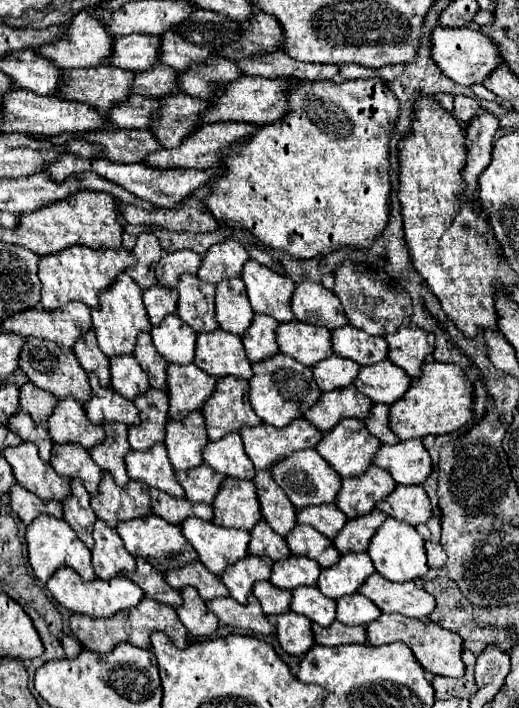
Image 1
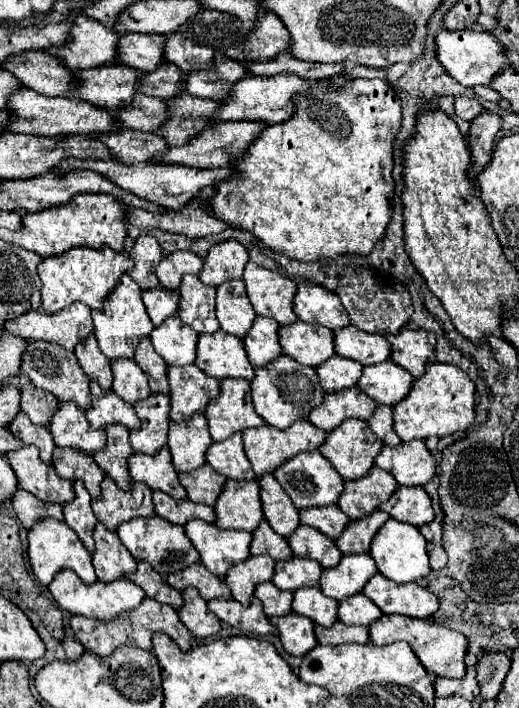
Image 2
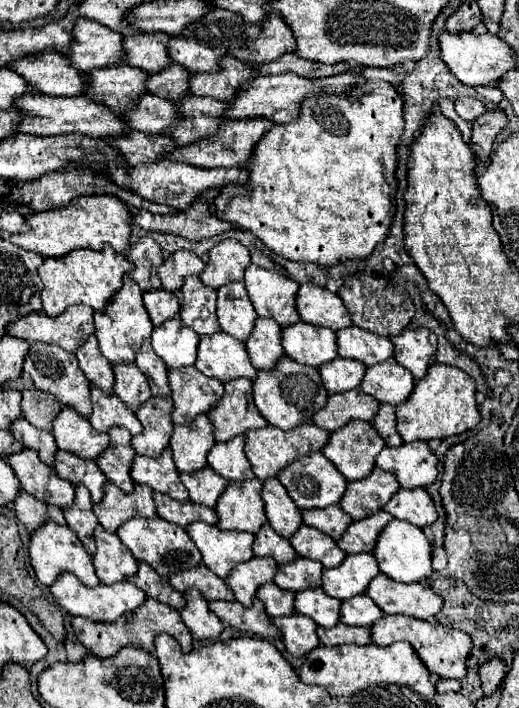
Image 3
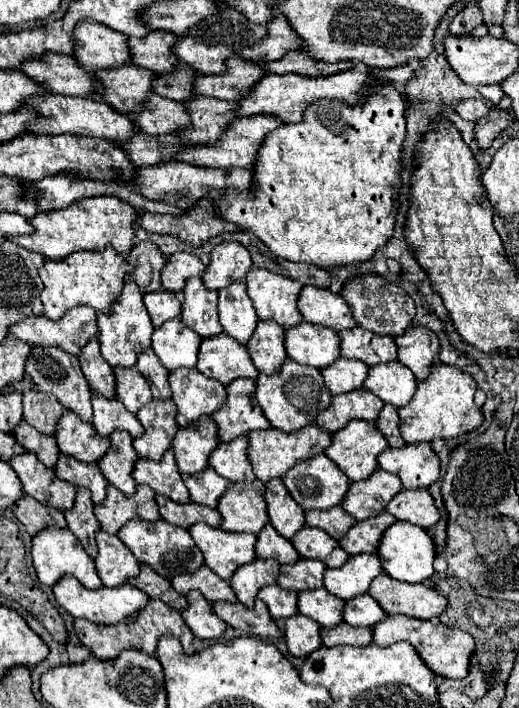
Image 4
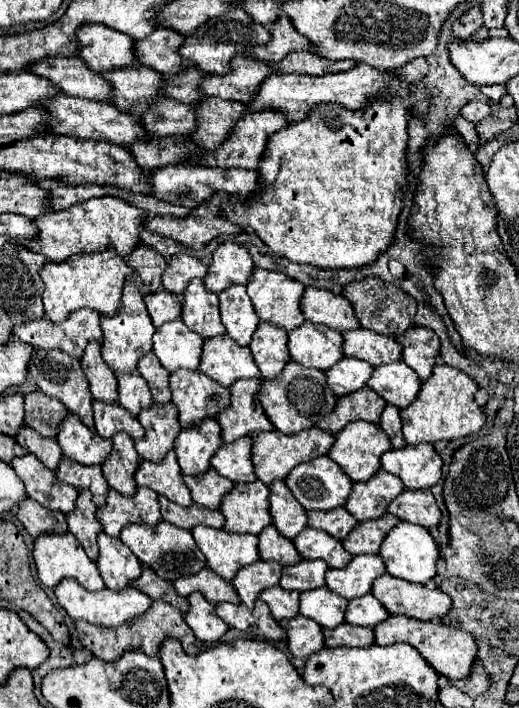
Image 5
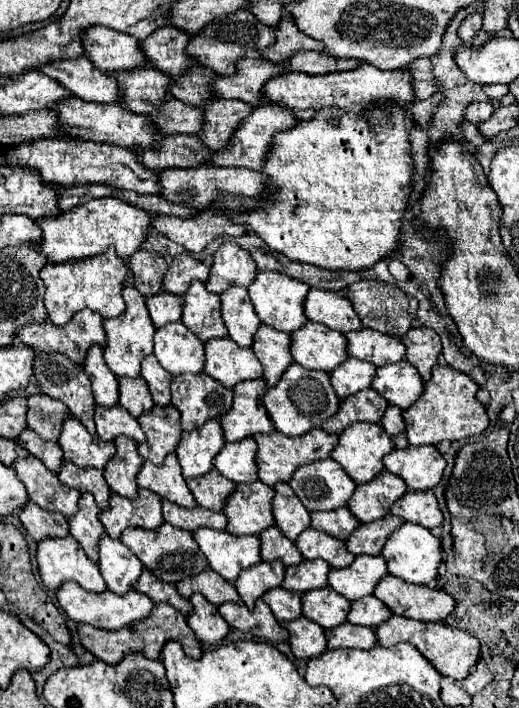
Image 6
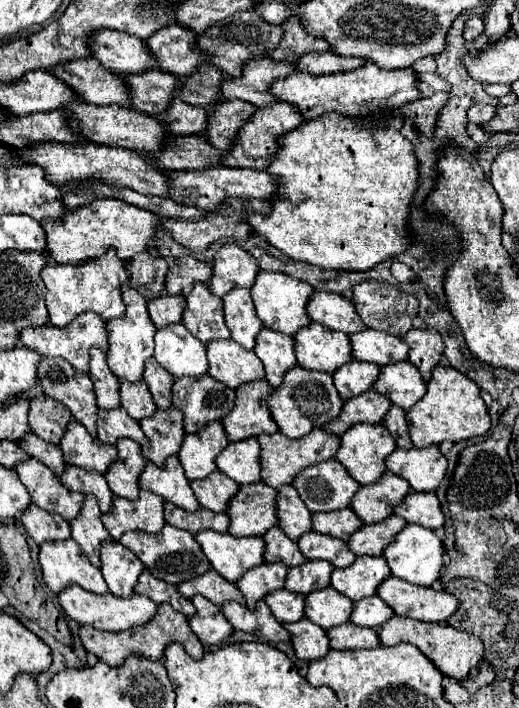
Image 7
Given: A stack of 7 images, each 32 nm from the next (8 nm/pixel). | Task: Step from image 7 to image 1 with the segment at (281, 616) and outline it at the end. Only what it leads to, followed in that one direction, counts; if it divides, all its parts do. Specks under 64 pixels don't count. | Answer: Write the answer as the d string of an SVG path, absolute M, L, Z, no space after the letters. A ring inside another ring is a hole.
M256 582L254 590L256 598L262 604L264 614L284 614L290 610L290 600L292 600L292 592L288 590L280 590L276 586L272 586L272 582Z

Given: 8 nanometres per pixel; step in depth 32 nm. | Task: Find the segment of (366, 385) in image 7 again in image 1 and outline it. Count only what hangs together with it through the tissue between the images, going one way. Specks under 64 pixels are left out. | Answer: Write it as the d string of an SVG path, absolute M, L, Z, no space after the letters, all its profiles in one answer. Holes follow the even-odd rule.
M332 354L330 358L316 364L312 370L314 370L316 384L324 392L332 392L332 390L340 390L344 386L352 386L358 376L360 364L356 364L354 360L340 358L340 356Z

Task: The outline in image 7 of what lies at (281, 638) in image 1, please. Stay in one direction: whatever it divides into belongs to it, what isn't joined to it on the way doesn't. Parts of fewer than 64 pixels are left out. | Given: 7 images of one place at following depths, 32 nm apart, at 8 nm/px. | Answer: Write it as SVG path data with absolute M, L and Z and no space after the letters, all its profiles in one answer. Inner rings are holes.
M308 618L286 624L284 628L292 634L292 646L300 660L306 660L306 662L312 662L316 658L320 660L330 652L330 640L326 632L314 622L310 622Z

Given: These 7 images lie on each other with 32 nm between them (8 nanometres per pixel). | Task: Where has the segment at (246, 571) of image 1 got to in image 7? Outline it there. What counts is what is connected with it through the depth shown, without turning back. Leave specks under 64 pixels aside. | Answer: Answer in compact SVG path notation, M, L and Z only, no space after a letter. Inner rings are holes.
M262 564L258 568L248 570L238 582L238 590L244 594L248 608L256 608L256 602L266 598L274 590L282 590L288 576L288 568L284 564Z

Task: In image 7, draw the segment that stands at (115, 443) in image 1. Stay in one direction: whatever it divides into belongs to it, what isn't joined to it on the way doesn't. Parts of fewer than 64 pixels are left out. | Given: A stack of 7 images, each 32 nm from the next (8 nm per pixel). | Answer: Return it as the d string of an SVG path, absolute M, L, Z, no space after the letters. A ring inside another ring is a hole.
M124 438L116 444L116 448L118 448L118 460L108 468L104 478L116 496L136 500L140 494L138 478L144 472L148 460L142 458L140 444L136 444L134 440Z

